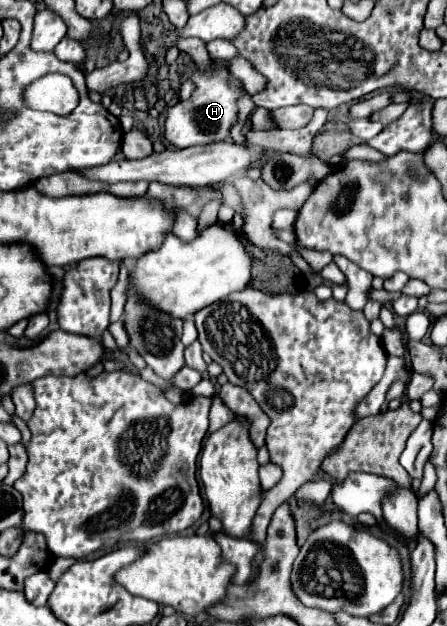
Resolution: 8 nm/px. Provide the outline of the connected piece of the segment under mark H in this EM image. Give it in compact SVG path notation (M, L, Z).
M212 59L212 67L208 71L196 69L190 79L194 81L190 99L172 105L164 123L164 139L178 149L224 141L230 135L232 125L238 121L238 99L242 95L242 89L226 69L224 59Z

